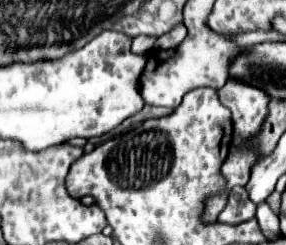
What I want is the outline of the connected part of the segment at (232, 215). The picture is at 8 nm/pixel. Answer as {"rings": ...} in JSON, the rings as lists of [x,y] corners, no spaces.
{"rings":[[[237,187],[237,189],[231,191],[229,203],[221,211],[217,221],[229,223],[229,225],[239,225],[239,223],[243,223],[247,219],[253,219],[253,217],[255,217],[255,205],[249,201],[249,197],[245,193],[245,187]]]}

